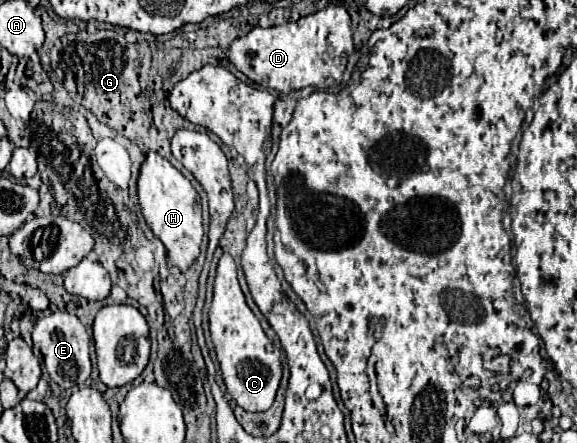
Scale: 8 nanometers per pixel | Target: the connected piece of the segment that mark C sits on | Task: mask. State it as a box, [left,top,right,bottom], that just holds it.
[209,254,281,412]

